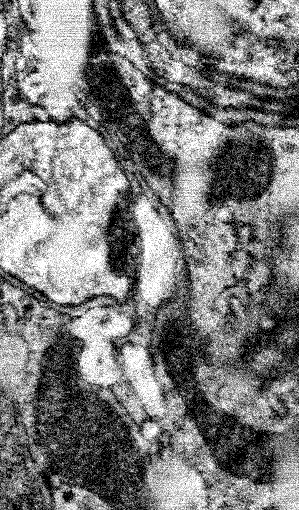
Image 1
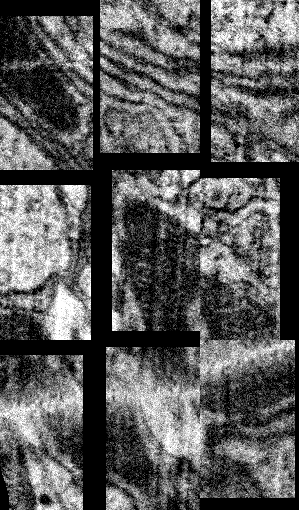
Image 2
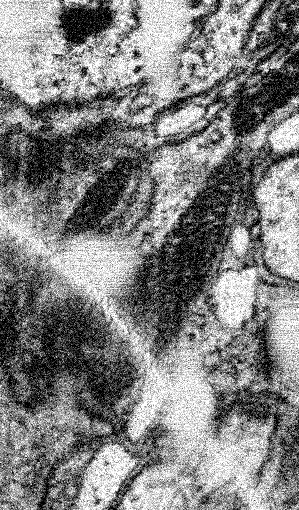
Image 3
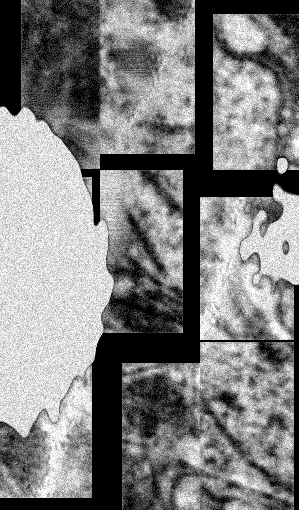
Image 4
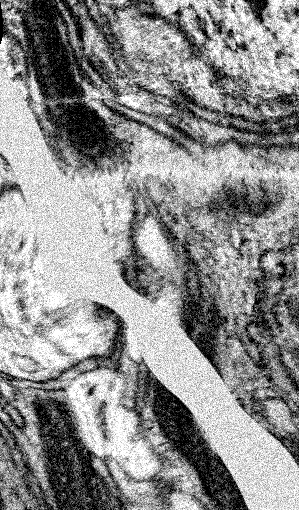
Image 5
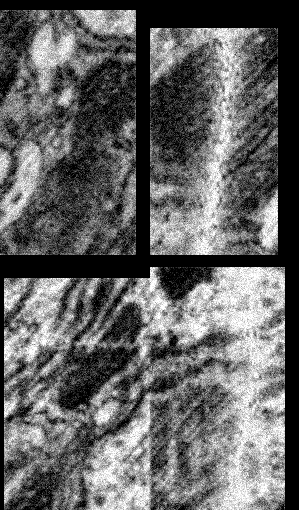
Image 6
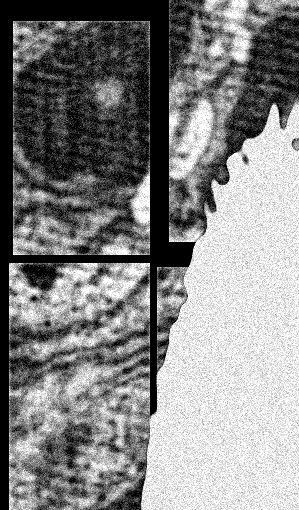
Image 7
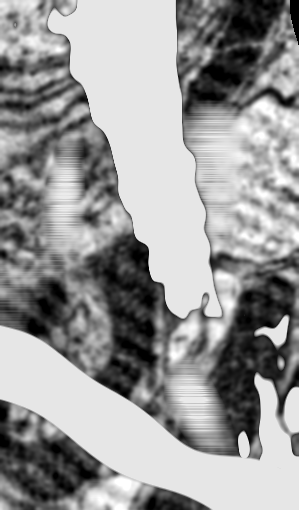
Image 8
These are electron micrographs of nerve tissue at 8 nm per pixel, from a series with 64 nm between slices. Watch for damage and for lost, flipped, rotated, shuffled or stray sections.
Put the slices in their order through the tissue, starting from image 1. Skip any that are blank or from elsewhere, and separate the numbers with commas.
1, 5, 8, 2, 7, 6, 3, 4

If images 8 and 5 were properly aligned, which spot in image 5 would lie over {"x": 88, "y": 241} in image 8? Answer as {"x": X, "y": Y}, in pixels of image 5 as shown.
{"x": 245, "y": 287}

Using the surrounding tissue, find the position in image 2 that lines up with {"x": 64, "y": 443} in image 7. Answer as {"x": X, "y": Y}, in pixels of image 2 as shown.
{"x": 210, "y": 187}

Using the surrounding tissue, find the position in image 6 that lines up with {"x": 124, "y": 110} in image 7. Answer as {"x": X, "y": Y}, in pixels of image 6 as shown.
{"x": 243, "y": 143}

